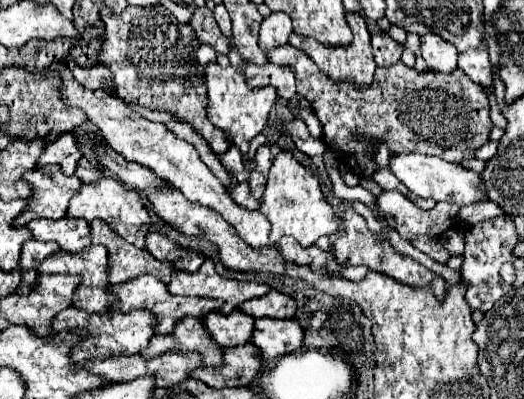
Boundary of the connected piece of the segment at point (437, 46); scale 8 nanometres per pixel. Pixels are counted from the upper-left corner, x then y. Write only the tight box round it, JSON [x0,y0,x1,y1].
[420,34,458,72]

